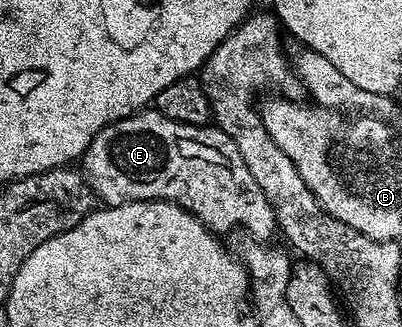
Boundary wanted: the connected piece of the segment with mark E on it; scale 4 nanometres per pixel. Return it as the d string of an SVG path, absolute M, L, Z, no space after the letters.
M148 107L132 117L106 125L83 153L81 172L87 178L92 193L104 206L128 205L138 201L171 201L193 214L216 235L224 235L230 229L244 229L255 236L252 238L256 242L267 243L277 233L275 209L269 199L265 199L265 191L257 187L257 179L253 179L249 167L245 167L245 159L241 159L237 143L233 143L225 131L210 124L177 123L161 115L154 107Z

